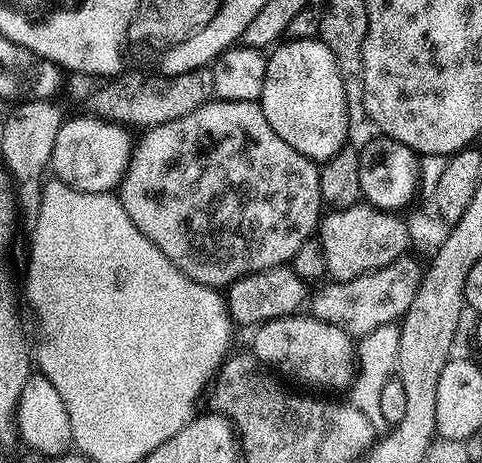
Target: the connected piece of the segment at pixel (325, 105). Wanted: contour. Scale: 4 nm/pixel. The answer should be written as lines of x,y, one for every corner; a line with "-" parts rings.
288,38
271,49
266,66
266,86
262,86
258,103
266,114
266,122
274,126
274,134
278,134
282,142
290,142
290,146
294,146
298,154
323,162
338,154
340,148
345,147
347,140
344,139
347,138
350,127
346,90
342,86
334,54
330,54
328,47
319,38
310,40

